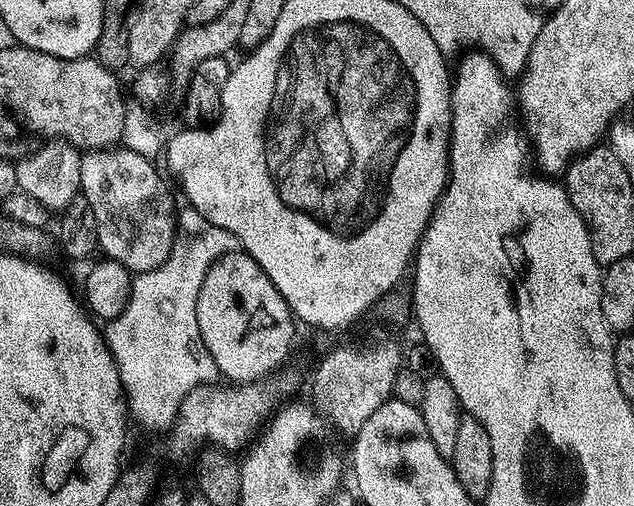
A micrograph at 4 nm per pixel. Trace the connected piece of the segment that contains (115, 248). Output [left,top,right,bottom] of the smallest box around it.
[80,150,177,274]

